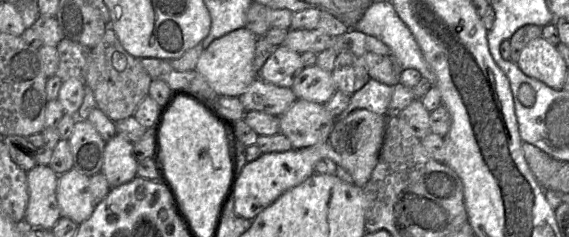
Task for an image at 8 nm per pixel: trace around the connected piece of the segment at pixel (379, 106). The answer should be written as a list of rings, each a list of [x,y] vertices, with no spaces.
[[[370,78],[361,89],[351,95],[347,107],[335,118],[335,121],[344,119],[356,109],[365,109],[387,116],[392,93],[393,87]]]

